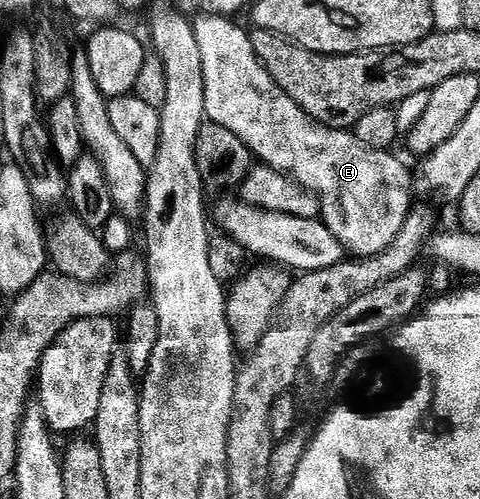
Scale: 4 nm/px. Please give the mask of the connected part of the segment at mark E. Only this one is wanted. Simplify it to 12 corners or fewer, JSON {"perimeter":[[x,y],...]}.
{"perimeter":[[230,17],[194,23],[207,120],[317,195],[343,252],[380,255],[412,171],[317,123]]}

